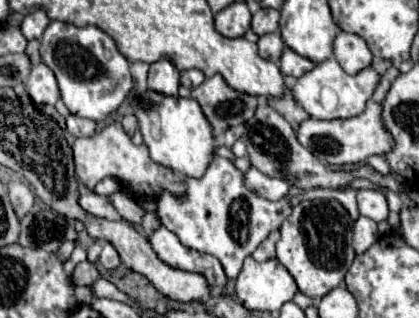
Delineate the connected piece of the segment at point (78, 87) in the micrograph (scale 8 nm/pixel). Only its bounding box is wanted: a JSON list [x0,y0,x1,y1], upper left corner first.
[40,20,132,122]

